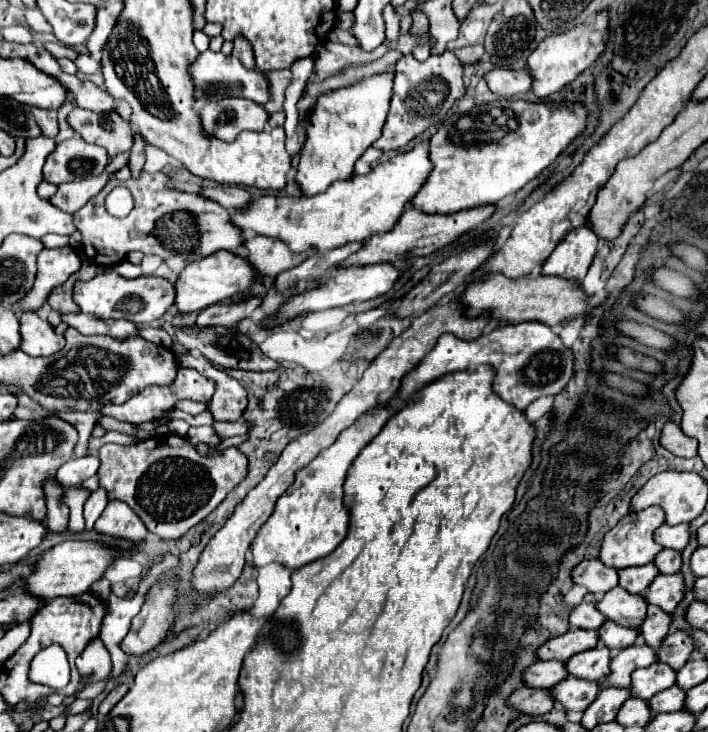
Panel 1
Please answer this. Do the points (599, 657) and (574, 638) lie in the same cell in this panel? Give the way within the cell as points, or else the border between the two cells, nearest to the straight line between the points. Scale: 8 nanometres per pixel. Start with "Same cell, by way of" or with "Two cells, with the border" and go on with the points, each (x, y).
Two cells, with the border (566, 663), (573, 655), (594, 649), (601, 643)

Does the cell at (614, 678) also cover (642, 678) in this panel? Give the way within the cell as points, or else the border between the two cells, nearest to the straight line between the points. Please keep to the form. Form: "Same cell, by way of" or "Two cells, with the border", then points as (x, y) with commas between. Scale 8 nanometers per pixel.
Two cells, with the border (631, 686), (632, 674), (637, 669), (649, 667), (649, 665), (653, 665), (653, 663), (656, 663), (658, 660)

